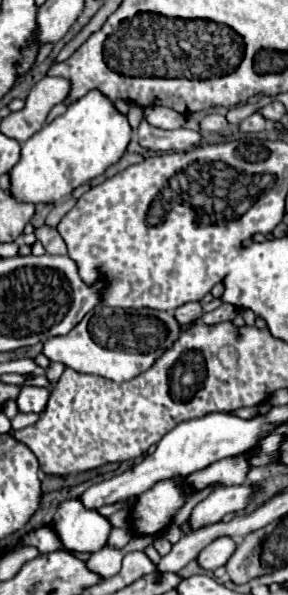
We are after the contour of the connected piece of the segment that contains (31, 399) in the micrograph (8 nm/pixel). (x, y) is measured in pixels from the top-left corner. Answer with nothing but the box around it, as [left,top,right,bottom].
[16,386,50,414]

